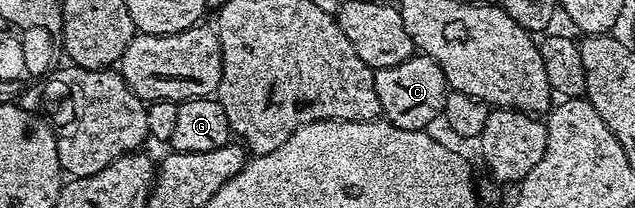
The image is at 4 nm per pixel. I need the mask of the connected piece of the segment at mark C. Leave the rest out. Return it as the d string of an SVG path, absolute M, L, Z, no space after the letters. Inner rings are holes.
M415 54L408 57L400 66L379 68L374 73L376 82L376 98L380 98L382 116L389 124L395 124L400 130L429 129L430 123L442 115L442 107L446 101L448 85L444 78L444 70L430 56Z

